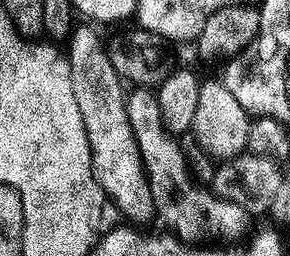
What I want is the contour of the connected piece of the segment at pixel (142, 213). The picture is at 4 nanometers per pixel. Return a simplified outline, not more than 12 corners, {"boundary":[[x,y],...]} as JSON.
{"boundary":[[67,43],[93,176],[130,224],[155,215],[145,162],[106,44]]}

